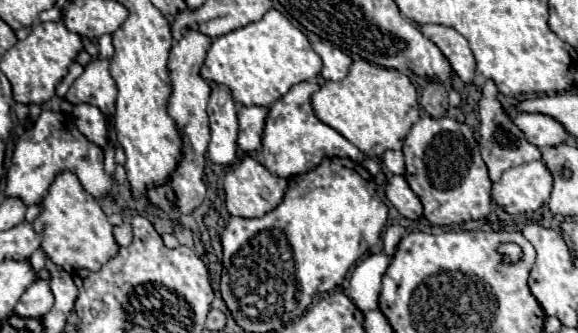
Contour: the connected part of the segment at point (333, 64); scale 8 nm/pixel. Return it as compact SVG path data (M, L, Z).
M318 41L312 43L312 49L322 57L322 77L330 81L340 81L346 77L348 67L350 67L350 57L344 55L338 47L334 47L328 41Z

